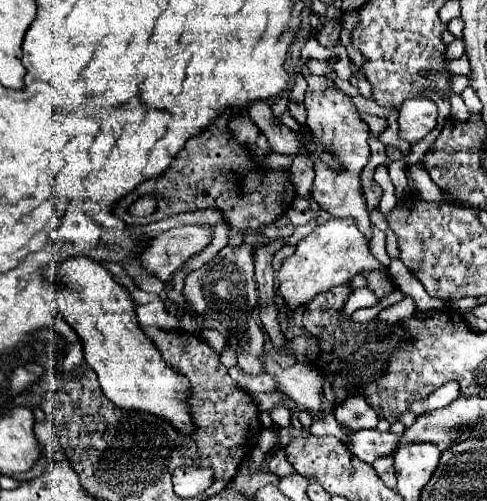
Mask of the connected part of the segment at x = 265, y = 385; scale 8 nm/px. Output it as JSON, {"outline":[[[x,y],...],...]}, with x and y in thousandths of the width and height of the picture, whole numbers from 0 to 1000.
{"outline":[[[478,731],[478,735],[468,737],[468,745],[495,774],[503,774],[507,782],[520,782],[520,786],[528,786],[528,782],[561,782],[569,774],[565,754],[556,747],[548,747],[548,743],[524,750],[524,754],[515,754],[515,750],[503,754],[499,743],[487,731]]]}

